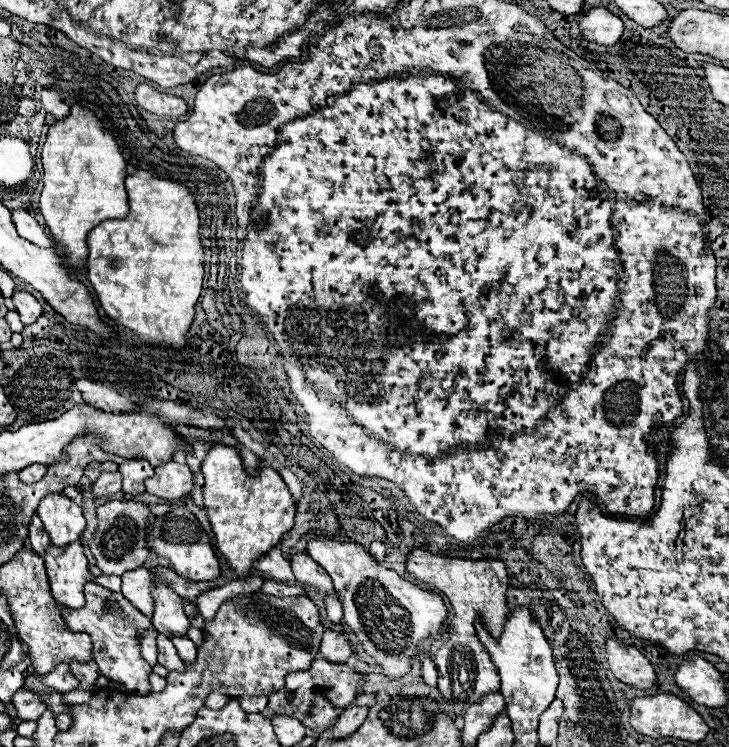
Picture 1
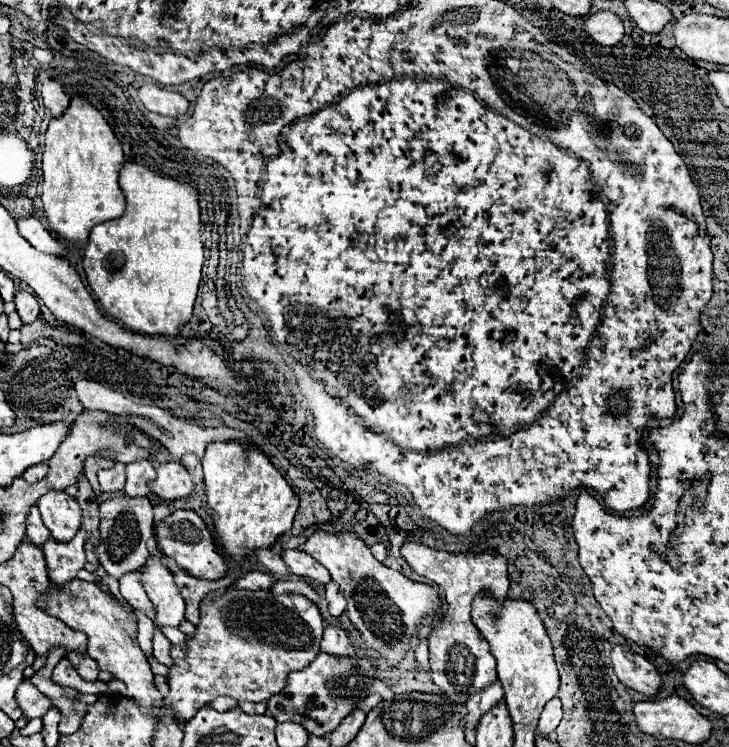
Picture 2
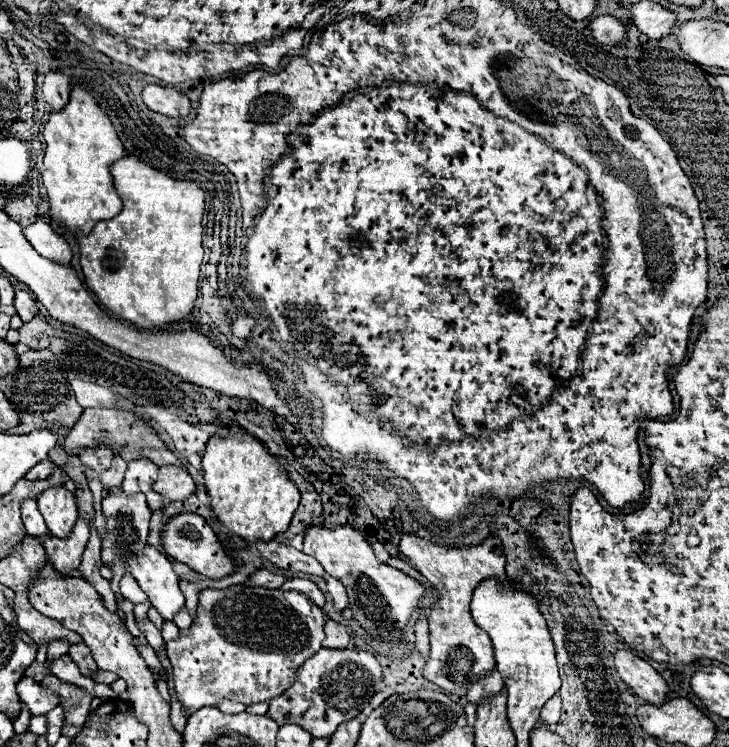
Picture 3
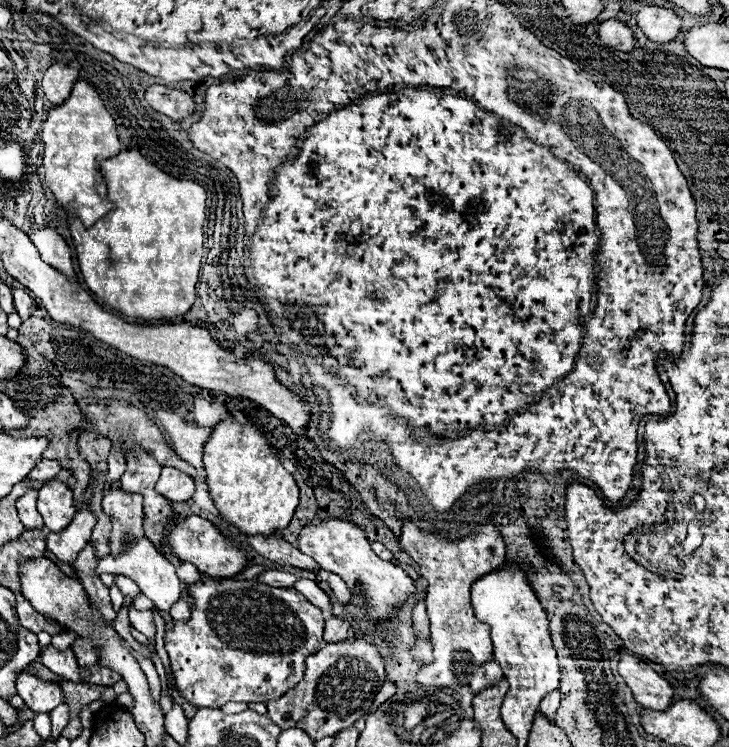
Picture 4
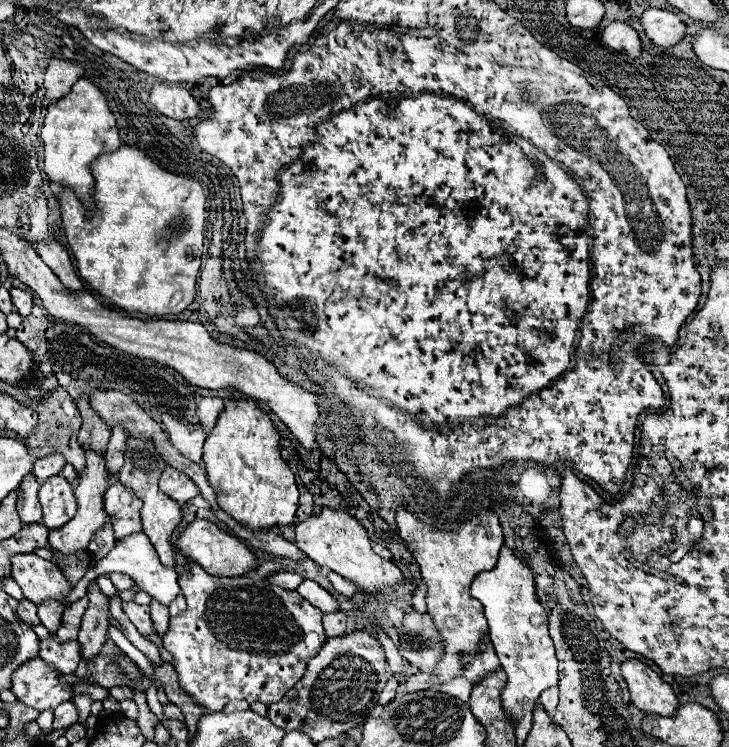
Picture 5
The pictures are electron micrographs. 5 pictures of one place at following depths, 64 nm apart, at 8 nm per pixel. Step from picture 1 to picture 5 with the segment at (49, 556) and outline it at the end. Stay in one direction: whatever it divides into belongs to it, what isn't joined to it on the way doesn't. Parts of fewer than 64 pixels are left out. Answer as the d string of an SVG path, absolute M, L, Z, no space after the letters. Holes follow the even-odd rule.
M86 450L86 470L84 474L78 476L78 486L76 486L76 502L78 502L78 512L76 516L72 518L72 522L64 524L60 530L50 530L48 534L48 542L50 542L50 548L52 550L58 550L62 554L74 554L74 550L84 550L90 540L92 540L92 534L98 530L98 526L104 526L110 518L108 514L104 514L104 508L102 508L102 492L108 488L108 468L106 468L106 462L102 456L98 454L92 454L90 450Z

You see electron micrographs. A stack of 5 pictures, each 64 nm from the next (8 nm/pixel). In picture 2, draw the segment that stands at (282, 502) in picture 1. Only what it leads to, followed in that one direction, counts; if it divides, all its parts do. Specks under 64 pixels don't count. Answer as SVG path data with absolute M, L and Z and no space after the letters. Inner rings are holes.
M238 440L210 442L206 456L202 458L206 504L218 516L214 520L216 532L224 552L238 564L246 562L254 550L270 548L278 536L288 532L298 510L298 496L274 468L266 454L242 446Z

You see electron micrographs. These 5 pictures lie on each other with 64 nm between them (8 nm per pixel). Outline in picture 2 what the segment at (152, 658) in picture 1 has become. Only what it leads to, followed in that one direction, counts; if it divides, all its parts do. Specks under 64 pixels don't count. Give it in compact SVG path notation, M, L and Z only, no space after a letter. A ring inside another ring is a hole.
M136 612L140 616L140 626L138 626L138 644L142 652L152 658L152 636L154 636L154 622L146 618L142 612Z

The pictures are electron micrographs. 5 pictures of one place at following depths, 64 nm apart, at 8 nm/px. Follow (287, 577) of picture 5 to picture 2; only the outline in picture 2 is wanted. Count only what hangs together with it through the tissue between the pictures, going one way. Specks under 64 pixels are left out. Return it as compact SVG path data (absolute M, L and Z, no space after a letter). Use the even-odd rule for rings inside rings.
M248 572L244 578L236 580L230 590L268 590L268 586L272 586L272 582L276 582L274 576L264 574L264 572Z

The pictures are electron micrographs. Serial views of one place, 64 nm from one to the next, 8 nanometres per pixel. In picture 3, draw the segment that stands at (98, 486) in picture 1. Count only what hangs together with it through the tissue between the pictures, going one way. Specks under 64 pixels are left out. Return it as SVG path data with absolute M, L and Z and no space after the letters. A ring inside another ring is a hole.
M114 456L110 470L104 470L104 472L100 474L102 486L104 486L106 490L116 490L116 488L120 488L122 480L124 480L124 472L126 472L126 462L124 462L120 456Z

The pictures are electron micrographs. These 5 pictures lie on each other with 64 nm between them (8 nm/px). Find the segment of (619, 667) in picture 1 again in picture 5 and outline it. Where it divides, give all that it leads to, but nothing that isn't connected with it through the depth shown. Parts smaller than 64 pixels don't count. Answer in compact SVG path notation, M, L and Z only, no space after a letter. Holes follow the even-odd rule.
M636 658L622 662L622 676L628 682L632 704L650 714L672 716L678 700L670 684L666 684L650 666Z

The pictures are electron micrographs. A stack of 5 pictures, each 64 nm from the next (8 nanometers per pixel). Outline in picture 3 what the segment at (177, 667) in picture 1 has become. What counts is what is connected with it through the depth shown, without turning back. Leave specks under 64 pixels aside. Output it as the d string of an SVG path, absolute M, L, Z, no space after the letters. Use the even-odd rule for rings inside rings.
M146 618L146 622L144 622L144 630L146 630L146 638L148 638L148 644L154 648L154 652L158 654L158 652L162 652L164 650L164 640L162 640L162 634L160 634L160 630Z

